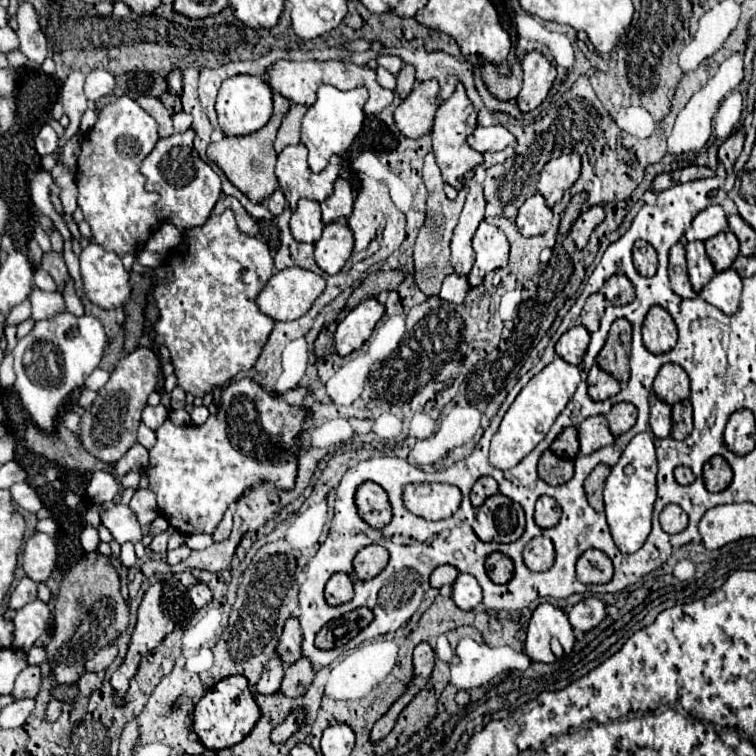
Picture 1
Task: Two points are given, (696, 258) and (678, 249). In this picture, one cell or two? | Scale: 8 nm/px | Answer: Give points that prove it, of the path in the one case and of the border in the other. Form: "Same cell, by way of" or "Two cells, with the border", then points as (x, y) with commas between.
Two cells, with the border (684, 242), (687, 255), (689, 282), (691, 283), (693, 290), (695, 290), (695, 292), (699, 295)

